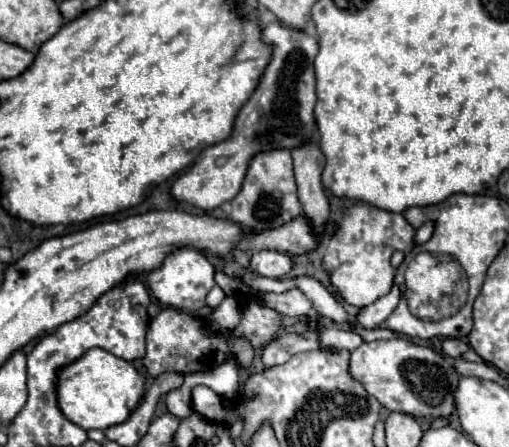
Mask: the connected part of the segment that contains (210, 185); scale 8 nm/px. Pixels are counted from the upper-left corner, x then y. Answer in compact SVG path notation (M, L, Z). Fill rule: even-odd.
M275 20L263 28L261 40L271 46L273 52L253 96L239 110L231 136L223 142L207 146L197 162L175 180L171 196L177 202L209 212L235 198L241 190L245 170L257 152L273 148L291 150L307 140L317 140L317 124L313 116L317 102L313 72L313 60L319 52L317 38L307 30L291 30L291 26L283 26L283 22Z

